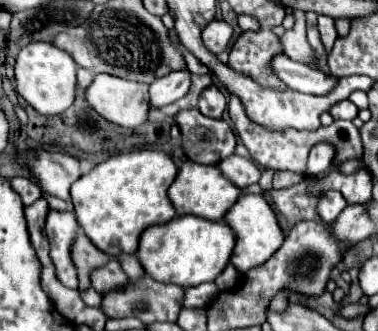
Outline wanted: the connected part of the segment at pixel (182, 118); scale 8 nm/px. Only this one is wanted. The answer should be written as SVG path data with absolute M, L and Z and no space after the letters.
M191 109L179 111L175 121L181 127L183 149L191 161L215 165L235 153L237 137L223 119L211 119Z

